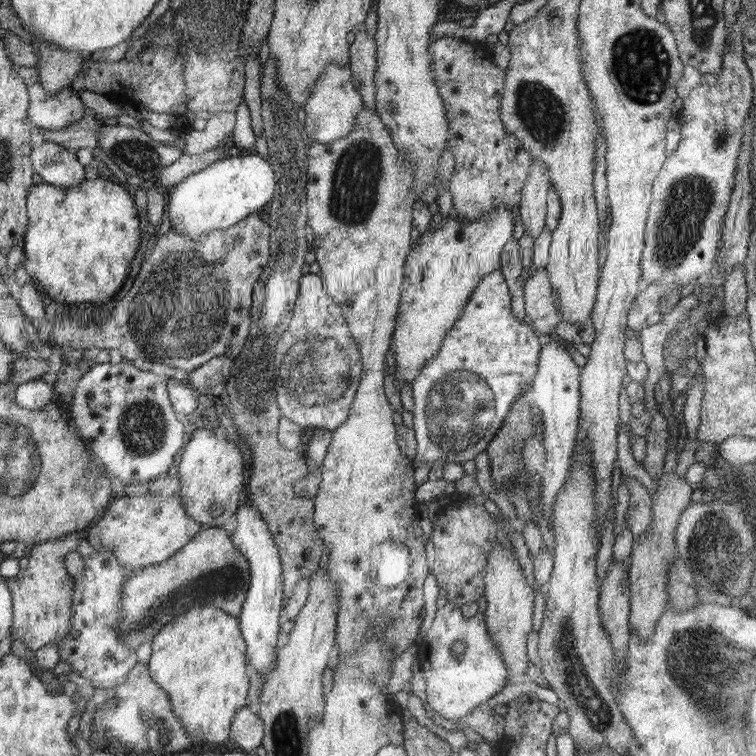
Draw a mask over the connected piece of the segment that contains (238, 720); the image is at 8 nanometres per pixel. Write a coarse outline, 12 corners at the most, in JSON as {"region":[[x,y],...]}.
{"region":[[249,707],[238,710],[232,740],[245,754],[255,753],[264,721]]}

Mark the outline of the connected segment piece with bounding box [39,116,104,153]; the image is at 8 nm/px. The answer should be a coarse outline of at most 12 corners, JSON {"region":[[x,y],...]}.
{"region":[[84,116],[60,130],[44,130],[46,141],[72,153],[96,149],[104,123]]}

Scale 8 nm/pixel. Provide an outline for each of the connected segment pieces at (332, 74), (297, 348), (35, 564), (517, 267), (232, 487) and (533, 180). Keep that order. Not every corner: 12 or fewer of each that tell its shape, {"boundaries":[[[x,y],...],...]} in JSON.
{"boundaries":[[[332,62],[304,105],[314,143],[350,134],[364,108],[350,66]],[[319,273],[274,350],[276,402],[305,431],[349,420],[361,354]],[[79,533],[37,543],[6,580],[12,641],[33,652],[73,626],[64,556]],[[517,240],[505,244],[501,269],[516,319],[525,317],[522,258]],[[198,428],[179,464],[189,516],[222,528],[238,510],[246,462]],[[533,160],[516,210],[525,234],[536,240],[545,226],[551,186],[544,162]]]}

